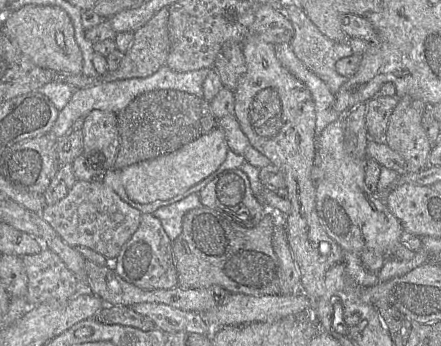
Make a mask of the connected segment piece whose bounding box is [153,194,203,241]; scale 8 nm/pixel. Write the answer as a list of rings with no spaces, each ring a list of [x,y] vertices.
[[[191,194],[176,203],[159,208],[153,215],[160,220],[169,239],[174,241],[182,232],[184,215],[200,207],[203,205],[199,200],[199,194]]]

